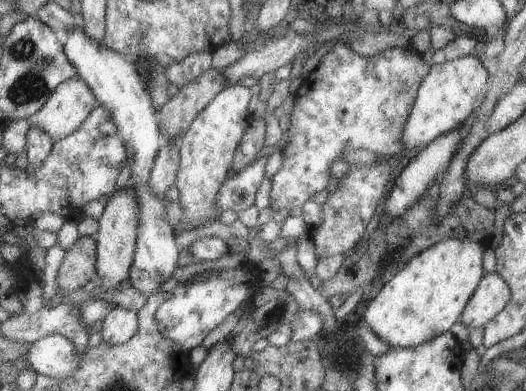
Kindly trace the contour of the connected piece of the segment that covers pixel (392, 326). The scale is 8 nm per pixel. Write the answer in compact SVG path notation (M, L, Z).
M443 240L413 258L395 278L389 278L385 288L367 302L363 324L383 342L393 348L417 348L457 322L467 302L475 296L475 286L483 276L481 246L471 240Z

